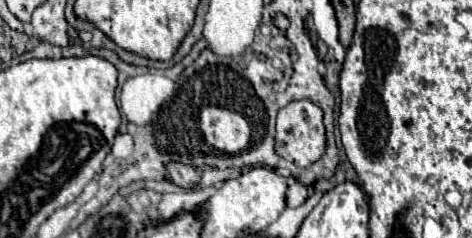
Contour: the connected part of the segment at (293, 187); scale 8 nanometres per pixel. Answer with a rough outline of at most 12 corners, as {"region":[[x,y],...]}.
{"region":[[291,179],[287,207],[299,207],[309,191],[297,179]]}

